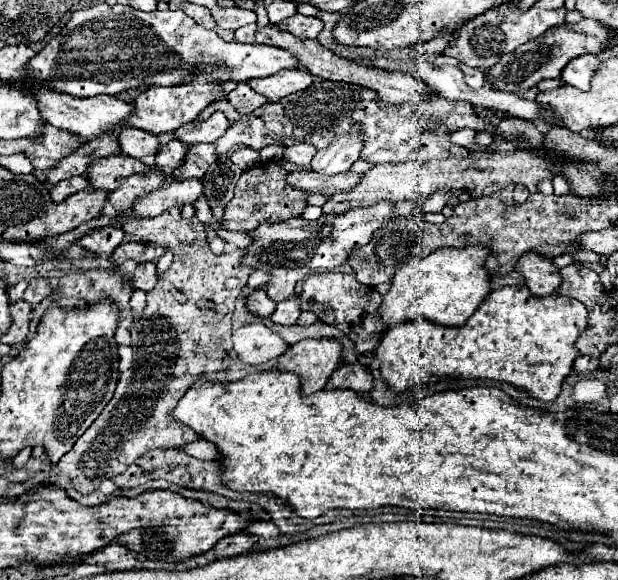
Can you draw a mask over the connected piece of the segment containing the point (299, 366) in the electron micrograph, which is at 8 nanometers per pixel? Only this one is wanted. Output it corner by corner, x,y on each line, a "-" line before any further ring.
300,340
276,360
276,368
282,372
294,372
300,378
302,396
308,396
324,388
328,376
342,362
340,354
342,344
338,340

